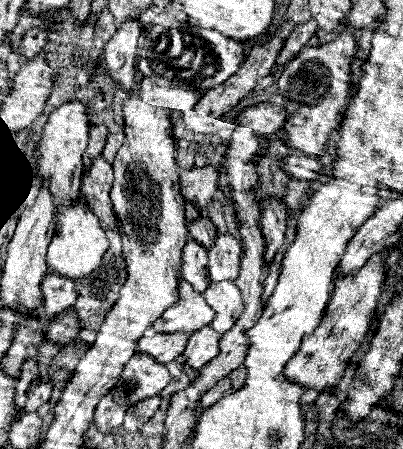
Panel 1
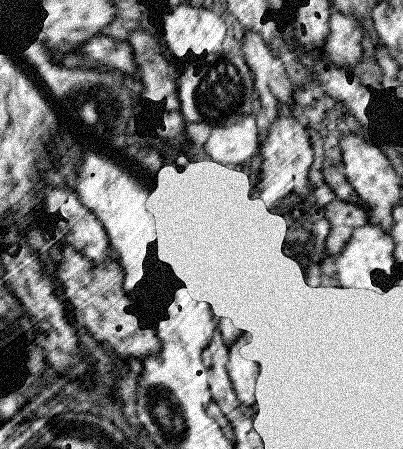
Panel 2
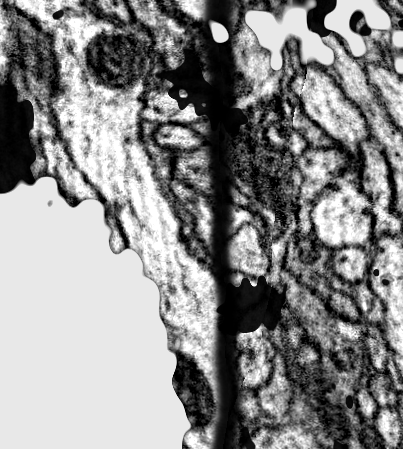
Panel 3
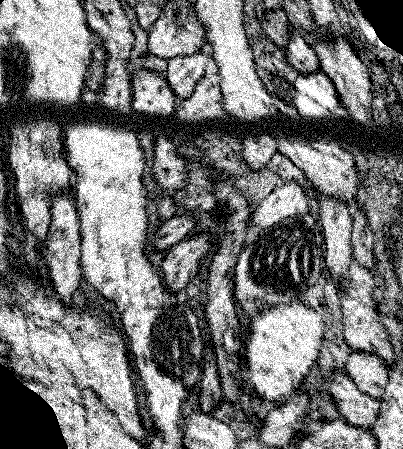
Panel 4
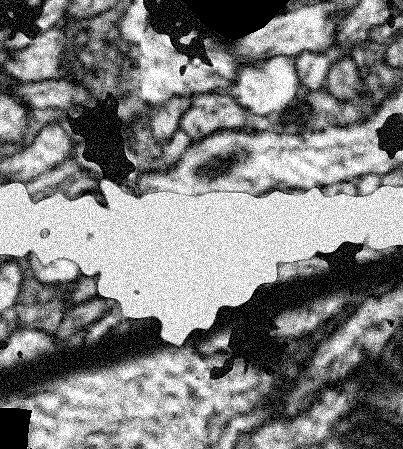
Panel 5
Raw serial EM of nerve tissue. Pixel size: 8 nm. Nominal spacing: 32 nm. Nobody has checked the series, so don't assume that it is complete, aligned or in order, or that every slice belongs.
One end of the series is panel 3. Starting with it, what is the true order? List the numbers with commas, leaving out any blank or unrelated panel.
3, 2, 4, 1, 5

